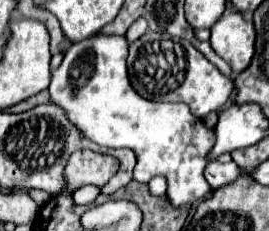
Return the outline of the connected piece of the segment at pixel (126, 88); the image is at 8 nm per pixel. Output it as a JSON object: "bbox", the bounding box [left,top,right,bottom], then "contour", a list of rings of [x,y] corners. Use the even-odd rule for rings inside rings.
{"bbox":[49,35,215,207],"contour":[[[93,35],[73,43],[49,85],[51,101],[65,107],[69,119],[91,141],[103,147],[129,147],[137,153],[133,179],[149,183],[155,175],[167,177],[167,199],[173,207],[191,205],[203,199],[209,185],[203,177],[207,153],[215,137],[213,131],[197,119],[185,103],[157,103],[137,95],[127,75],[127,41],[119,35]]]}

